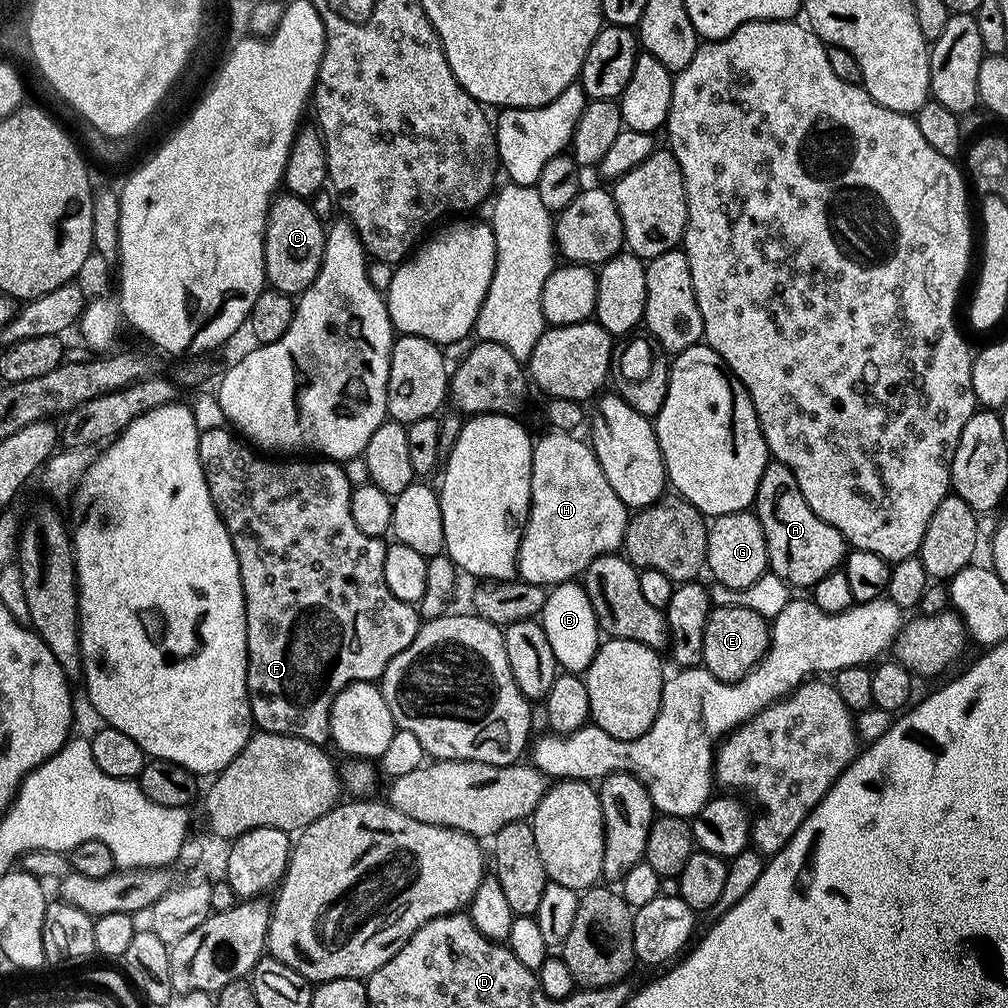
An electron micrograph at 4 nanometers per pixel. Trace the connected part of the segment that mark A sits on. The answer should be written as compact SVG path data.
M770 462L766 466L756 491L754 511L764 528L771 571L785 584L797 584L808 590L843 565L846 559L843 534L810 510L794 474L785 464Z

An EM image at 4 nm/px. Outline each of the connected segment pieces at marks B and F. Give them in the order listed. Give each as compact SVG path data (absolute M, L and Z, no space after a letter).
M574 580L555 585L547 593L540 621L547 641L554 650L557 665L568 674L586 672L600 645L600 619L595 603L589 598L583 585Z
M212 428L209 432L206 430L200 432L200 460L204 463L204 476L208 479L212 500L228 527L240 563L248 623L248 690L251 693L252 718L257 729L302 738L311 744L324 746L330 740L332 699L346 685L358 680L379 681L388 663L398 654L402 654L402 650L406 650L406 646L410 646L410 642L414 642L414 638L420 633L422 616L416 613L417 605L402 602L394 598L394 594L390 594L390 586L386 586L384 577L384 563L388 553L385 541L375 536L364 536L362 530L358 530L358 522L354 522L352 513L354 485L349 480L347 471L337 461L327 458L292 458L289 459L292 460L289 464L275 464L272 461L275 459L257 454L239 435L231 436L227 432L229 429L224 428Z

